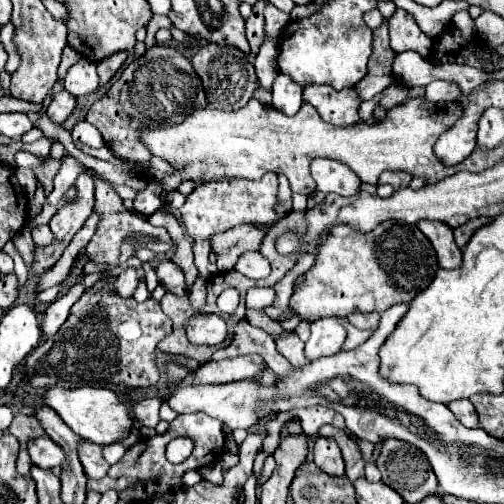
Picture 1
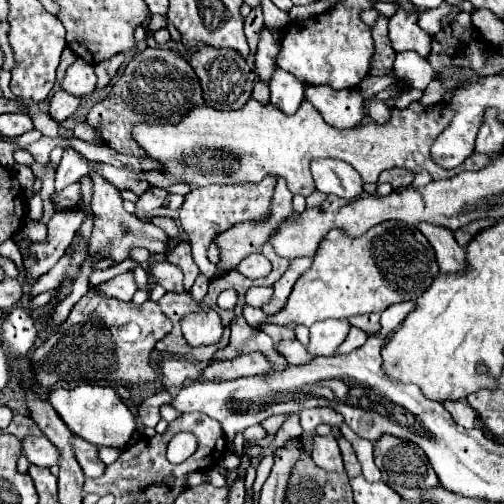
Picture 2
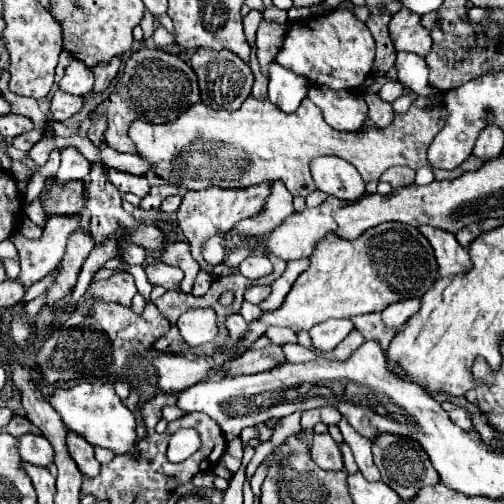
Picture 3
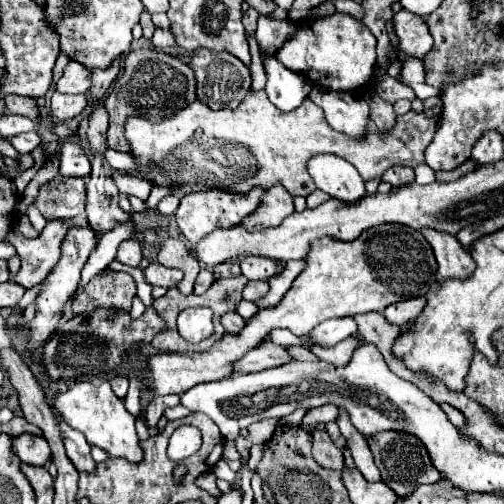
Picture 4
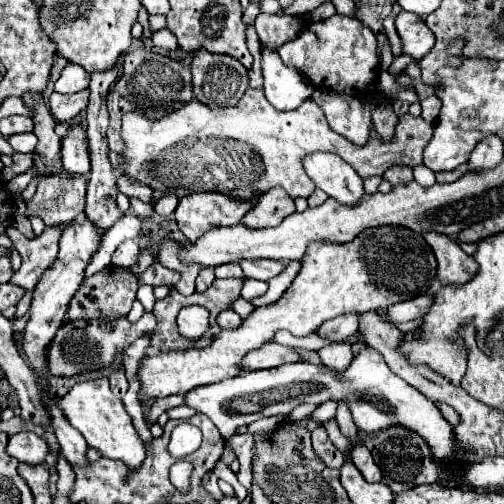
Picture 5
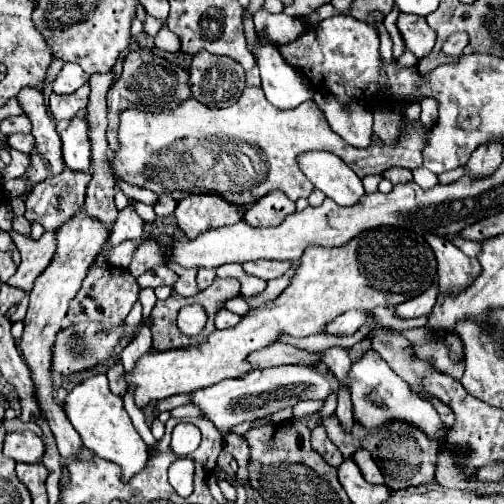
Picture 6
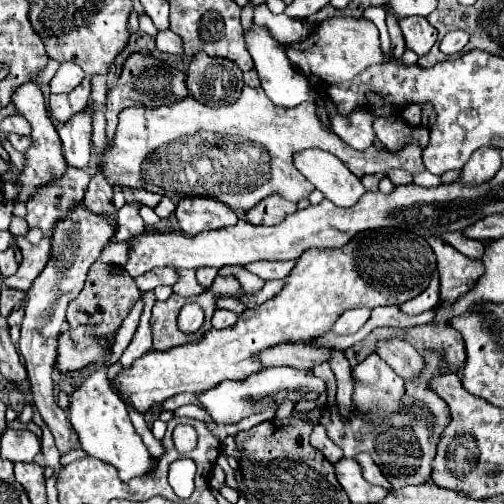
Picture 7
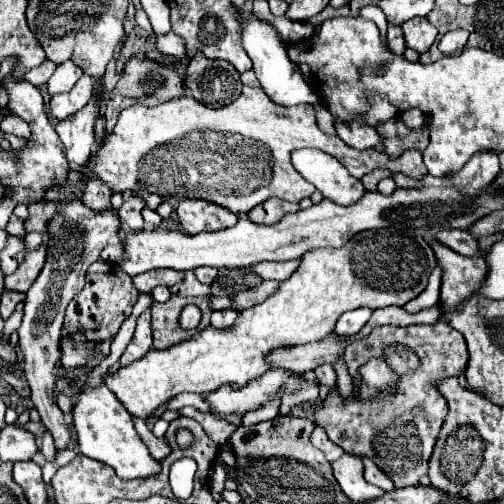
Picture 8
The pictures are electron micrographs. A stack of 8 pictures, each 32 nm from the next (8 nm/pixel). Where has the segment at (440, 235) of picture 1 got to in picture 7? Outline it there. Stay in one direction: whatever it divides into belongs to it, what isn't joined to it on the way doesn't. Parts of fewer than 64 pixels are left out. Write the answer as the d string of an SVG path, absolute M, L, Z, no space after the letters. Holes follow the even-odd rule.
M430 236L428 244L432 246L436 260L438 260L440 296L444 300L456 300L458 296L466 294L482 276L484 272L482 262L476 258L464 256L454 246L444 242L442 238Z

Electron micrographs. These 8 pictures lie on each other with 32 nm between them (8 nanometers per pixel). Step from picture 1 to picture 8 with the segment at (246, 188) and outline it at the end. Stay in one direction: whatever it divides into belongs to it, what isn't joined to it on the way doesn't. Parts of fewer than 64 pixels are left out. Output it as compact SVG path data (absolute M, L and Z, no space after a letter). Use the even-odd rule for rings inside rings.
M180 200L178 208L176 208L180 226L186 234L194 236L200 232L214 232L214 230L222 230L222 228L230 228L236 224L236 214L228 212L228 208L218 206L214 202L206 202L206 200Z

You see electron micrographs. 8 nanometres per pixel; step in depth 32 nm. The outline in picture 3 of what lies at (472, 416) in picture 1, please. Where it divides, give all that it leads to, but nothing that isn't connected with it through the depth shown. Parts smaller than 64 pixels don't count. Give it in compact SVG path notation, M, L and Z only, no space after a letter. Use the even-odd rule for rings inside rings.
M442 404L442 406L444 406L444 410L450 410L450 418L452 418L454 424L458 424L464 430L472 428L472 416L468 414L468 410L464 410L456 404Z

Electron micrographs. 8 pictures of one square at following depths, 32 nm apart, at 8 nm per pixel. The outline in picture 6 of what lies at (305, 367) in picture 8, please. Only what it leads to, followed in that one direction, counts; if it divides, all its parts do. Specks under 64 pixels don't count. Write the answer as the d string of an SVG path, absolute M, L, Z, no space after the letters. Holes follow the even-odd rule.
M280 342L264 346L262 350L256 350L252 352L252 356L248 356L248 364L252 364L254 368L270 368L282 364L314 364L316 360L320 360L320 352L312 354L308 350L286 346Z

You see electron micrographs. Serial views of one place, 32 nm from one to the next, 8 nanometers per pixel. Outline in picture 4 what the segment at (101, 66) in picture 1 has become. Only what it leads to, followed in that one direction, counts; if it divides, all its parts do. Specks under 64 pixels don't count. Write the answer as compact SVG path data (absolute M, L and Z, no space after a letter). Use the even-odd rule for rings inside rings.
M114 60L114 64L110 64L108 68L96 68L92 70L92 88L90 88L90 96L102 98L106 94L106 90L110 88L110 84L114 82L114 78L118 76L120 70L120 62Z

